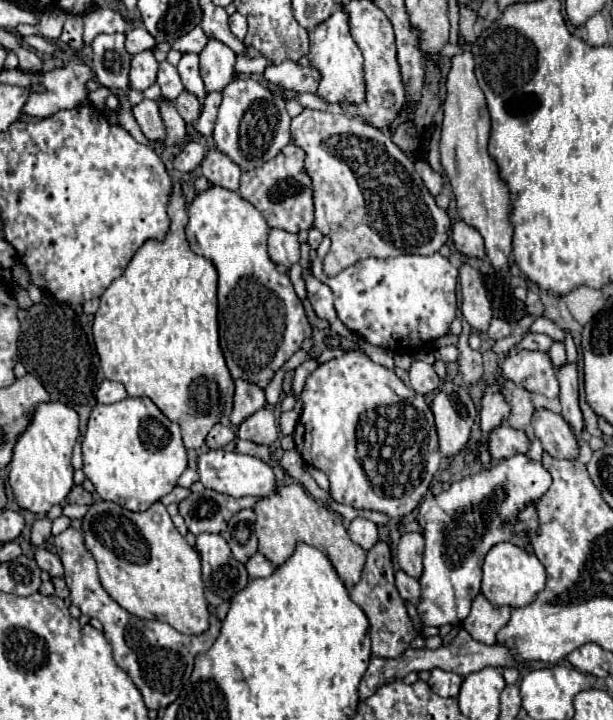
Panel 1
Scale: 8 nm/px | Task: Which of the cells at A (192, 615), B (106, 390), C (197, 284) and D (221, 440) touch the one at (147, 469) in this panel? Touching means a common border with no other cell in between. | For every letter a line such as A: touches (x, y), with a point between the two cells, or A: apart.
A: touches (126, 507)
B: touches (111, 403)
C: touches (166, 417)
D: apart

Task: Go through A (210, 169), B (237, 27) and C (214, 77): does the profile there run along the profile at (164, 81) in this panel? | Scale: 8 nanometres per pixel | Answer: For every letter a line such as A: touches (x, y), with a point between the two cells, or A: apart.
A: apart
B: apart
C: apart

